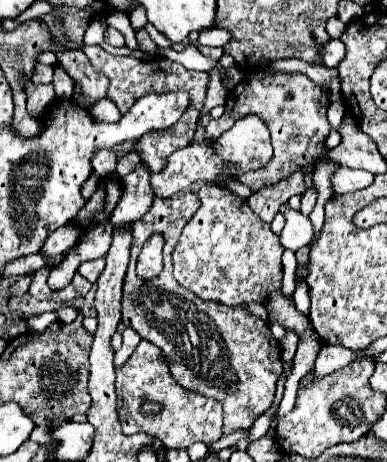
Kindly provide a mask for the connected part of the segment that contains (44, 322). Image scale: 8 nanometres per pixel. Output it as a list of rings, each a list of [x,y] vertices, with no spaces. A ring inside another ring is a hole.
[[[45,312],[39,316],[31,316],[27,318],[27,332],[43,332],[55,320],[57,320],[57,312]]]

